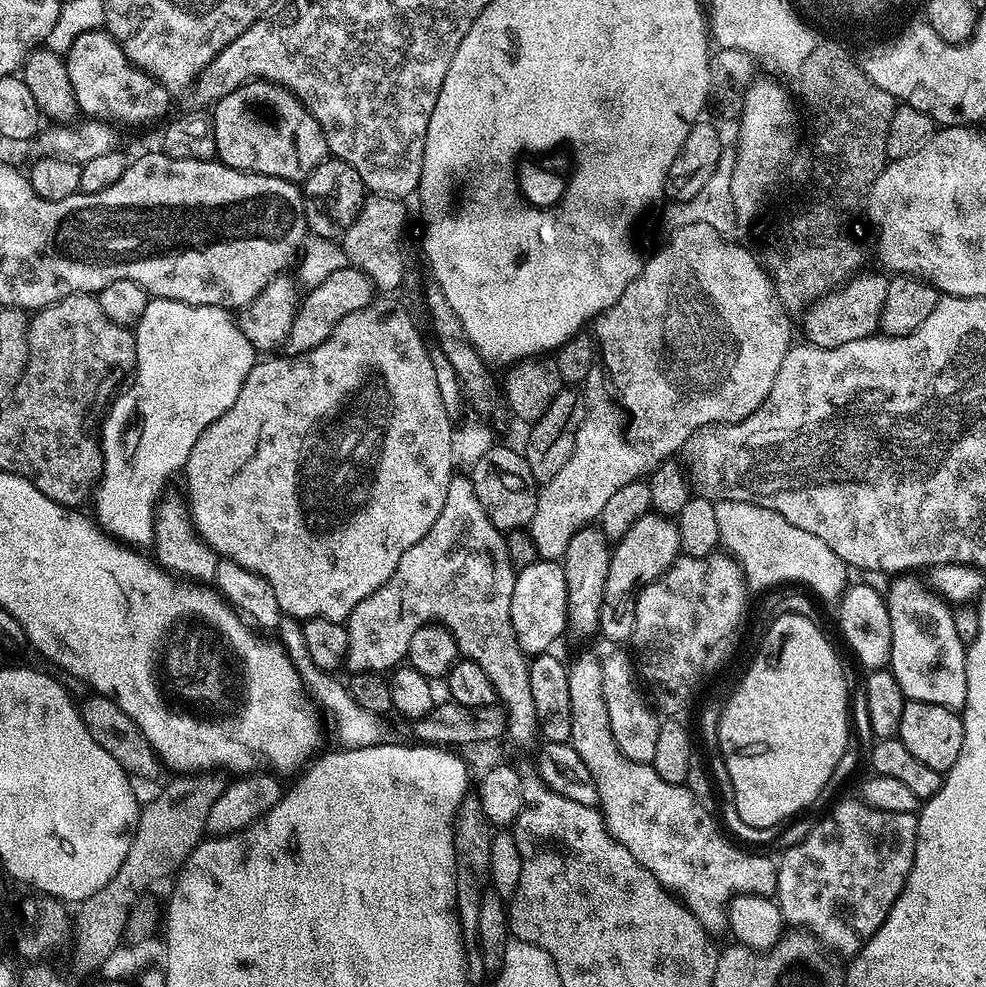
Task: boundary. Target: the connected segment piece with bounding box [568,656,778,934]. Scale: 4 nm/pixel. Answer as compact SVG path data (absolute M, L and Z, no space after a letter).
M580 656L571 661L570 671L570 730L572 731L572 749L586 762L586 770L594 778L594 786L598 790L599 811L608 827L608 833L658 882L663 888L673 893L681 904L684 904L698 918L700 925L709 933L725 931L728 928L728 908L736 896L767 896L776 891L775 859L768 856L755 856L736 844L731 844L720 833L716 820L704 809L704 804L684 784L671 784L658 775L651 764L639 764L626 758L618 750L614 742L614 734L610 730L610 714L606 710L606 698L602 698L602 666L597 657Z

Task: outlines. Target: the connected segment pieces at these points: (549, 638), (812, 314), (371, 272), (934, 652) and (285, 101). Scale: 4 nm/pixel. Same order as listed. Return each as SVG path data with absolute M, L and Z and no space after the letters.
M538 558L530 566L517 571L514 582L514 598L510 602L510 618L514 626L514 634L518 638L518 646L529 657L549 651L553 647L551 644L560 635L565 635L568 626L568 603L566 602L566 574L563 563Z
M880 272L853 275L847 282L809 303L802 312L807 343L817 344L819 348L833 348L873 335L880 326L880 311L886 300L889 281L889 277Z
M379 194L365 195L364 205L354 218L354 222L345 230L344 256L351 267L356 268L366 278L372 280L381 293L392 294L404 280L404 252L400 249L400 239L404 236L404 223L408 220L408 208L403 199L398 196L381 196Z
M897 575L888 592L886 588L892 631L890 670L908 700L963 709L966 702L965 641L960 641L956 620L948 609L949 601L916 576L919 575Z
M254 79L241 84L238 90L216 101L211 118L216 139L216 155L219 163L225 164L227 168L303 182L329 155L328 143L316 119L304 109L291 90L280 84L272 84L269 80Z

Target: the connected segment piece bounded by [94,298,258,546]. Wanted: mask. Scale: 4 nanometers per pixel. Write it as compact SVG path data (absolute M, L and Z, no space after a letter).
M149 299L142 318L134 325L136 366L134 381L113 399L100 430L104 452L104 475L94 489L95 519L109 535L130 546L151 545L154 541L155 506L162 484L170 472L179 473L194 450L194 442L238 398L242 382L258 363L258 350L242 334L239 323L227 308L187 304L177 300Z

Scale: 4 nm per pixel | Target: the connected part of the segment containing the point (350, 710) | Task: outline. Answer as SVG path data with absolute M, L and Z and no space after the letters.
M287 614L281 615L278 625L278 639L299 670L305 689L322 706L322 703L324 703L325 708L332 714L332 718L336 722L336 732L340 735L341 745L344 748L365 748L366 746L383 744L389 739L387 719L384 716L374 714L370 710L362 710L362 706L358 706L358 702L354 702L354 698L348 692L343 679L336 680L340 678L337 678L331 672L323 672L321 668L314 666L314 658L310 658L310 650L306 646L304 629L297 617Z

